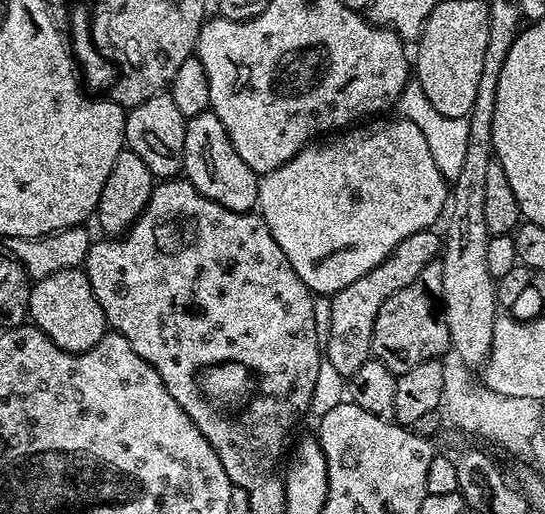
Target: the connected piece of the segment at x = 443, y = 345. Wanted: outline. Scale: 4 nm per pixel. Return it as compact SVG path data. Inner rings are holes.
M425 281L413 282L408 288L400 288L396 296L388 296L376 316L376 328L372 336L372 354L395 375L416 368L416 364L441 359L451 349L450 333L445 321L434 311L436 298L426 291Z

